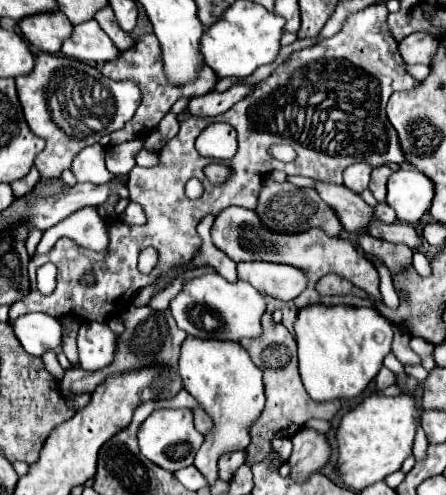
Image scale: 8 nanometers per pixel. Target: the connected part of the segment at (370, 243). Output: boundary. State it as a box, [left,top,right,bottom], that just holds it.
[359,233,413,273]

